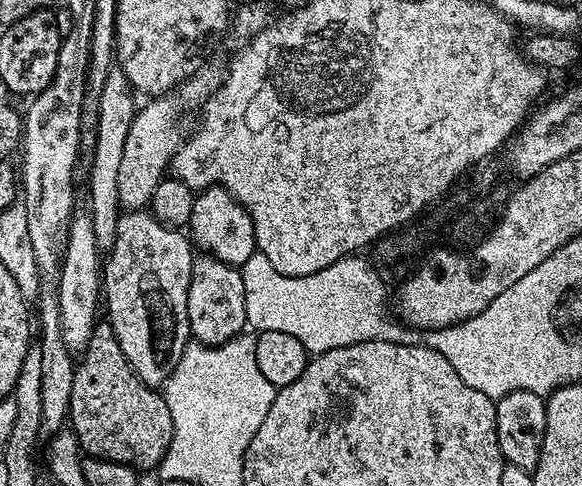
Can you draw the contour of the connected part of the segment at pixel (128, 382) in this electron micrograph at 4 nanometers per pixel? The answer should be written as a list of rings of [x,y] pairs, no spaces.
[[[97,322],[90,342],[87,343],[84,352],[80,353],[75,365],[67,420],[77,436],[82,453],[85,456],[99,456],[103,460],[128,464],[129,467],[138,470],[156,469],[173,441],[171,410],[167,410],[164,395],[158,389],[147,387],[135,374],[123,350],[119,350],[113,327],[107,322]]]

